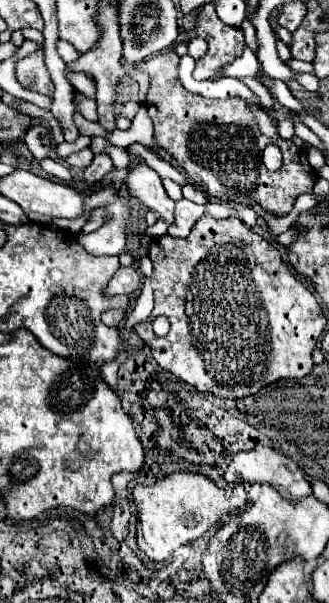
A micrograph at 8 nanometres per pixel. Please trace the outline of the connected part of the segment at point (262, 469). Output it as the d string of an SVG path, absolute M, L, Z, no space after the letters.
M258 446L250 452L236 454L236 460L240 476L224 476L226 482L270 484L288 500L300 500L312 494L312 486L304 470L274 448Z

